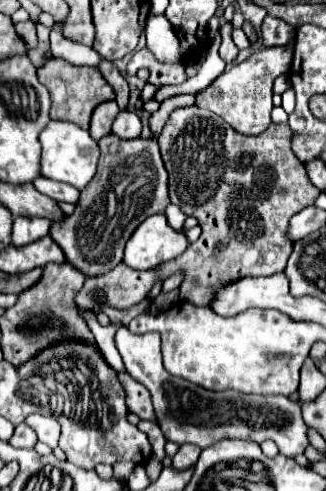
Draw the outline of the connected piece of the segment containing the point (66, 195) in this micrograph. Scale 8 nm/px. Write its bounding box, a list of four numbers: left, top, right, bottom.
[33,177,79,203]

